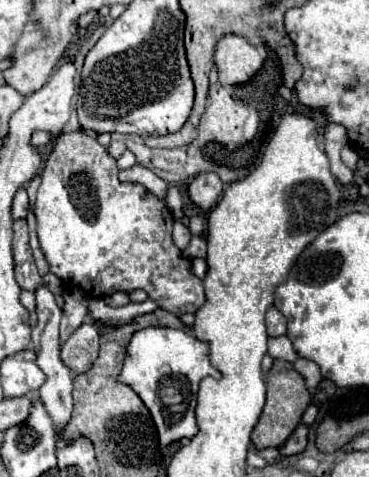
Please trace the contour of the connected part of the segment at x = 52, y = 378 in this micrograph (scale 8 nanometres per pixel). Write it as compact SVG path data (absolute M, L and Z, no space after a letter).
M40 286L36 288L36 314L38 314L38 324L32 328L32 350L36 352L36 366L44 372L46 380L38 390L40 400L44 402L48 414L52 416L56 430L62 430L66 426L66 422L70 420L72 414L72 378L74 372L68 370L62 360L60 360L60 334L58 334L58 324L60 324L60 314L62 310L56 306L54 302L54 294L46 288Z

